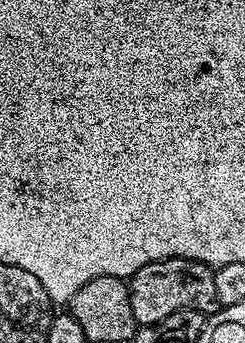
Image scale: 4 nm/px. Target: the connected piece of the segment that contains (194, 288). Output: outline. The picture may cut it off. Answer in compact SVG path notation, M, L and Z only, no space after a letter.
M161 259L144 265L135 275L129 276L128 286L134 319L143 327L177 311L213 313L220 306L214 268L195 259Z

